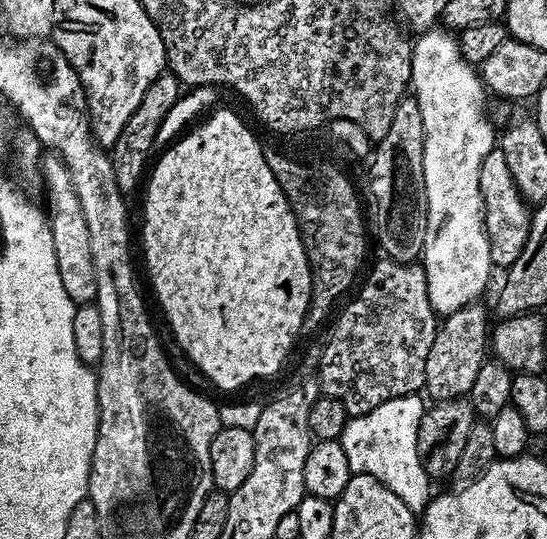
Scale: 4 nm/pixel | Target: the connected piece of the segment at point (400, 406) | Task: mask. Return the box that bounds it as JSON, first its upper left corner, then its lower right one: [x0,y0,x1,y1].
[340,394,432,512]

